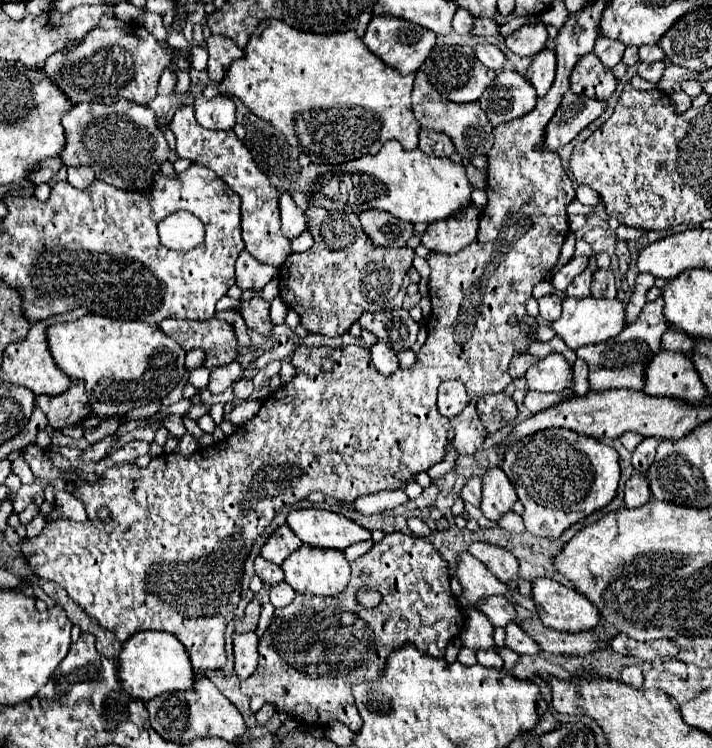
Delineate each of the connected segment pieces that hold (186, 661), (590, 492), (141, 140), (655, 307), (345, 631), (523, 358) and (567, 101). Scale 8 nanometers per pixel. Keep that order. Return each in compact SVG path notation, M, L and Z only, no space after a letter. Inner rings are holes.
M142 631L132 635L124 643L124 651L118 659L118 675L124 691L142 701L150 701L162 693L172 691L192 691L194 687L194 667L190 663L190 655L184 645L172 635L164 631Z
M564 429L536 431L514 443L502 461L502 469L516 487L524 505L524 525L536 537L556 539L566 527L606 507L618 489L618 453L610 445Z
M120 99L114 105L104 103L80 103L64 115L64 129L68 131L68 147L60 153L60 159L68 167L88 165L96 173L98 181L110 183L124 191L148 193L164 161L172 151L158 125L156 113L148 105Z
M662 297L652 303L646 303L640 311L638 319L630 323L620 335L608 339L600 345L588 345L578 349L578 357L584 357L590 365L590 389L606 391L606 389L634 389L644 391L646 385L646 367L662 351L662 335L666 333L668 325L662 315Z
M394 531L388 533L380 543L374 543L374 547L366 555L358 557L352 563L350 583L340 595L296 595L288 607L274 611L272 623L258 645L258 669L246 681L242 681L240 689L244 695L264 695L266 703L272 703L278 713L286 713L288 717L296 719L302 725L308 725L310 729L324 731L328 729L330 721L340 721L352 731L360 731L362 717L356 709L352 687L364 681L380 679L384 675L388 655L404 647L406 643L416 645L418 651L434 659L442 659L448 643L464 629L464 623L466 615L450 591L448 561L442 557L442 553L422 537ZM360 569L366 569L370 573L370 581L366 587L382 595L382 603L378 607L366 609L356 599L358 591L364 587L358 579Z
M520 353L516 355L512 361L510 361L510 367L508 367L508 373L516 379L516 377L524 377L524 373L528 371L530 365L534 365L538 361L538 357L530 355L530 353Z
M568 91L562 97L560 107L556 109L554 117L546 125L542 145L548 151L558 151L566 143L570 143L584 127L588 127L596 117L606 111L606 101L582 99Z

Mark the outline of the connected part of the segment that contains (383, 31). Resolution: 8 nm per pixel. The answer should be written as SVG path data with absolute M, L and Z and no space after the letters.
M374 15L374 19L370 21L370 25L366 29L366 35L362 37L362 41L388 67L394 67L400 73L410 75L412 71L418 71L418 67L430 55L430 51L436 43L436 35L432 31L420 27L420 25L412 25L412 23L398 19L398 17L392 17L392 15Z

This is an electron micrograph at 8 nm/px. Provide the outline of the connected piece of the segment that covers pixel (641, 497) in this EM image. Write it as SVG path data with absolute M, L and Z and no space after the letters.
M632 475L626 481L626 489L624 489L624 503L626 507L640 507L644 503L650 501L650 489L646 483L644 475Z

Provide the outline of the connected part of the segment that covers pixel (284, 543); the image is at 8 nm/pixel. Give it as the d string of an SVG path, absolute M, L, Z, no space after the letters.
M282 525L270 535L270 539L262 547L260 555L276 565L282 565L288 555L292 555L294 551L300 549L300 545L302 545L302 541L298 539L298 535L288 525Z

